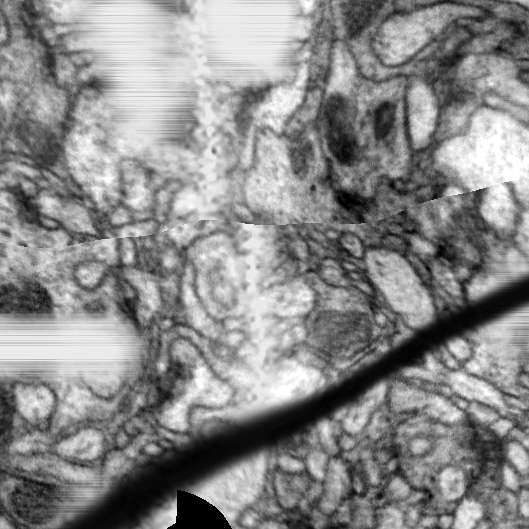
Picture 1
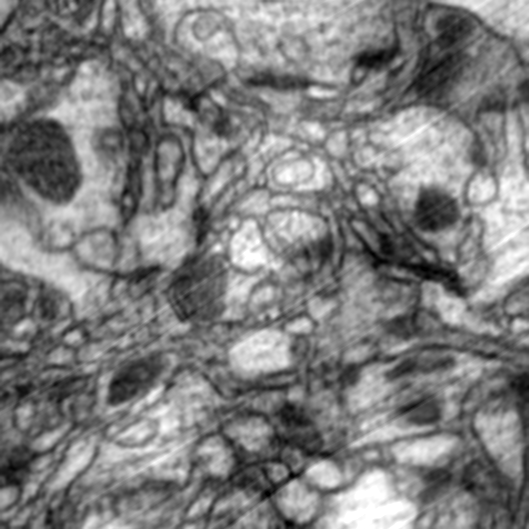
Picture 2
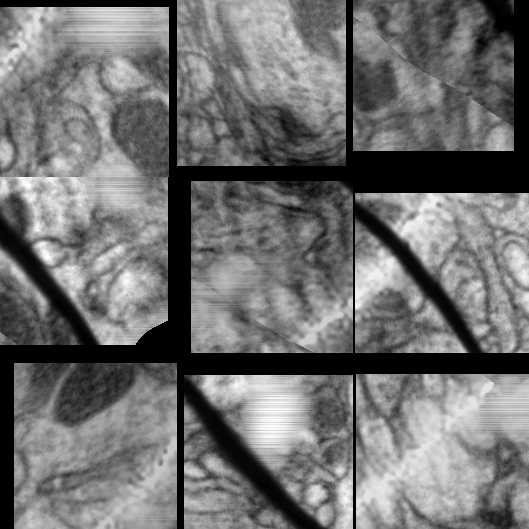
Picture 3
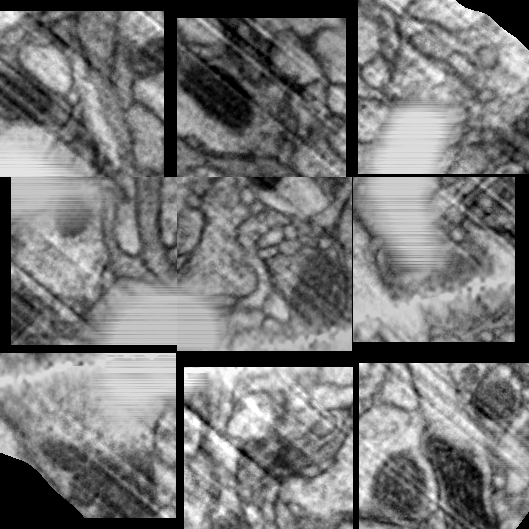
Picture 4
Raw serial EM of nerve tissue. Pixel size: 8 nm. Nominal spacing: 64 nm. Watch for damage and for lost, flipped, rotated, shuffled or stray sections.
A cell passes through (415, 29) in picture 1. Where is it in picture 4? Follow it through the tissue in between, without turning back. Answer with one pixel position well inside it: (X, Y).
(142, 27)

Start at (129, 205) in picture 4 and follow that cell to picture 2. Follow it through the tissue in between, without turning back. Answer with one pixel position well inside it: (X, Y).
(368, 199)

